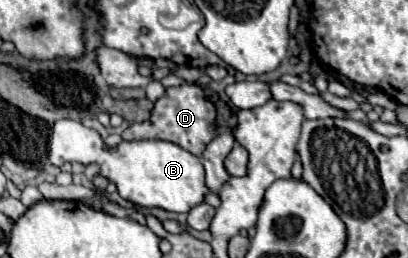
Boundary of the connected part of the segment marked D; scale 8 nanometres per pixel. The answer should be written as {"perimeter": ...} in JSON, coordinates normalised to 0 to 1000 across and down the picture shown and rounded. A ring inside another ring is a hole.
{"perimeter":[[[436,329],[436,337],[412,337],[407,368],[382,391],[373,453],[353,477],[328,477],[319,484],[304,516],[299,539],[392,539],[392,547],[417,547],[471,601],[490,609],[500,593],[500,570],[525,539],[529,500],[525,500],[525,461],[529,461],[529,422],[525,407],[505,384],[500,353],[485,329]]]}

